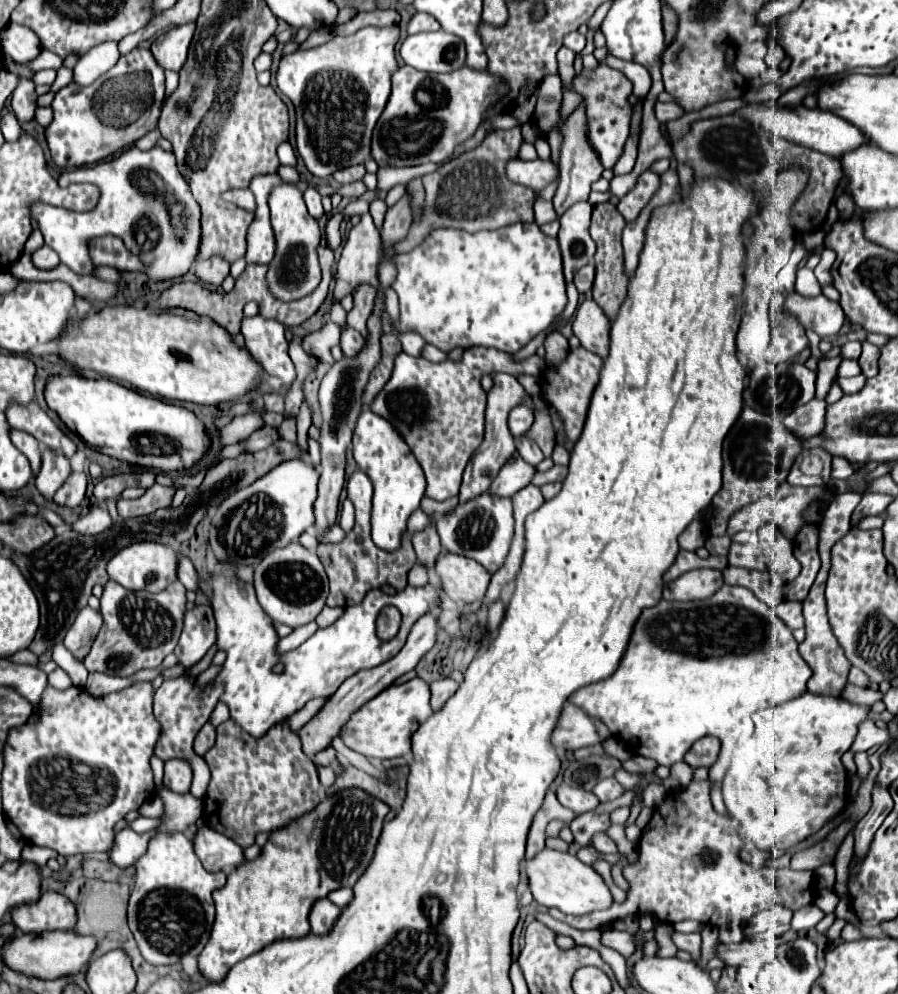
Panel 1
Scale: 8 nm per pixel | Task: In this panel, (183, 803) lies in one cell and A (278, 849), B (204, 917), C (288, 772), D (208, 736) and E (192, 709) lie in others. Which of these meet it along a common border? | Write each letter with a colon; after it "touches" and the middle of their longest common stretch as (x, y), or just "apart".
A: apart
B: touches (173, 830)
C: touches (204, 808)
D: apart
E: touches (194, 795)

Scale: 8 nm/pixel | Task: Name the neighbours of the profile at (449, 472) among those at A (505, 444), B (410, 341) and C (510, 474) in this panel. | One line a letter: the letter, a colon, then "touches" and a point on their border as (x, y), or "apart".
A: touches (477, 446)
B: touches (411, 355)
C: apart

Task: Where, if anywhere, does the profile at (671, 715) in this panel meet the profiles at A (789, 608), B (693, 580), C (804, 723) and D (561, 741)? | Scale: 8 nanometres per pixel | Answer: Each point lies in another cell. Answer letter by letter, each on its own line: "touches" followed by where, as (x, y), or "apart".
A: touches (781, 619)
B: touches (692, 600)
C: touches (755, 723)
D: touches (582, 709)

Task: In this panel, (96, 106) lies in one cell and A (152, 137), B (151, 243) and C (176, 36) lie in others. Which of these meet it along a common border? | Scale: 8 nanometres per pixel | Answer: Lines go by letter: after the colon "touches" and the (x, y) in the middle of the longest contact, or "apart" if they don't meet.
A: touches (145, 134)
B: touches (98, 161)
C: touches (155, 60)

